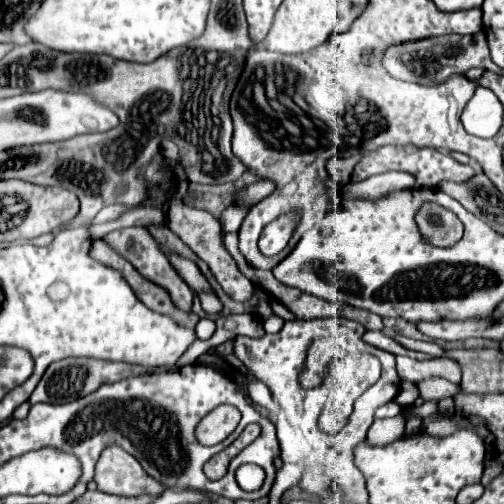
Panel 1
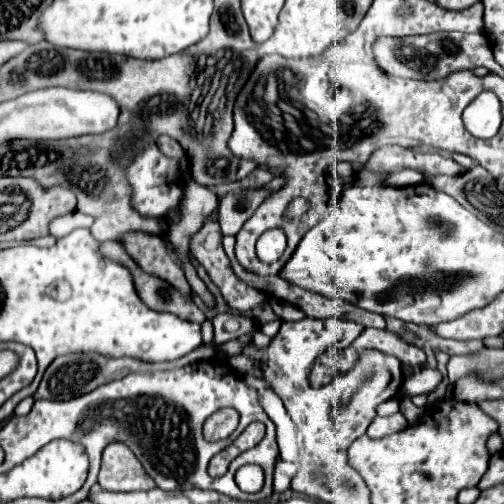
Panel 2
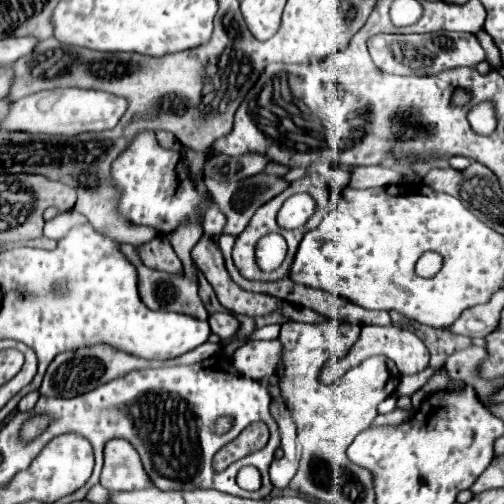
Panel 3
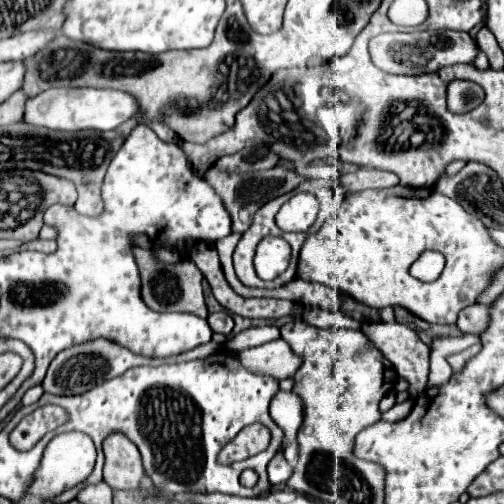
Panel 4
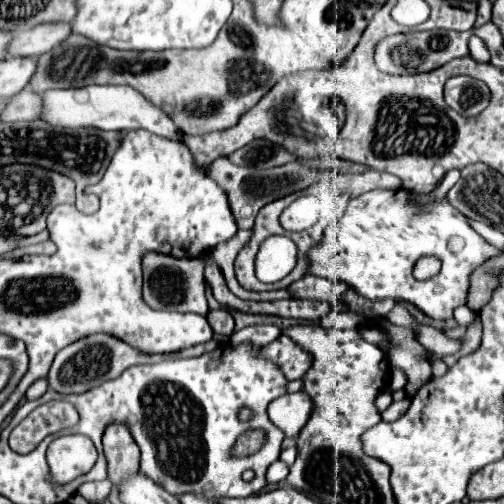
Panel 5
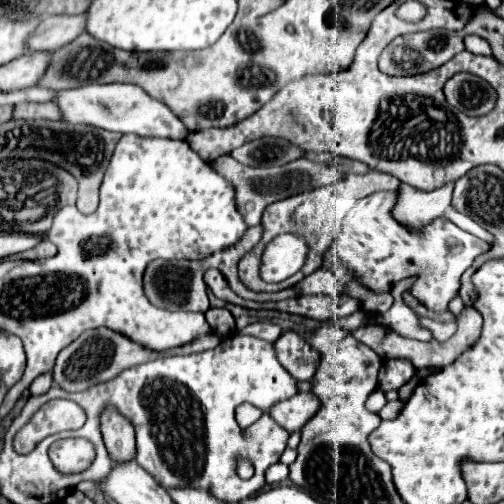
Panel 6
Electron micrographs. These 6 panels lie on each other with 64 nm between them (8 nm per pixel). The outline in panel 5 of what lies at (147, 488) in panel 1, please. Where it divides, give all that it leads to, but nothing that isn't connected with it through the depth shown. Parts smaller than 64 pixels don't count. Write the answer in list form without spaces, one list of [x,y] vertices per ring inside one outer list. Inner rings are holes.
[[[112,422],[104,432],[104,454],[108,460],[108,480],[120,482],[124,476],[138,470],[140,450],[128,430],[128,426]]]

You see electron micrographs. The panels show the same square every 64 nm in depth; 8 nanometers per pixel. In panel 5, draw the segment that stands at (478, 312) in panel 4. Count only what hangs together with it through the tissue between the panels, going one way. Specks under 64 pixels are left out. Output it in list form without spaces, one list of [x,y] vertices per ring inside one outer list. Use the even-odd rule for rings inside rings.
[[[458,306],[458,308],[454,310],[454,318],[456,318],[456,322],[458,322],[460,326],[468,326],[468,324],[474,320],[474,316],[476,316],[476,312],[472,312],[468,306]]]

